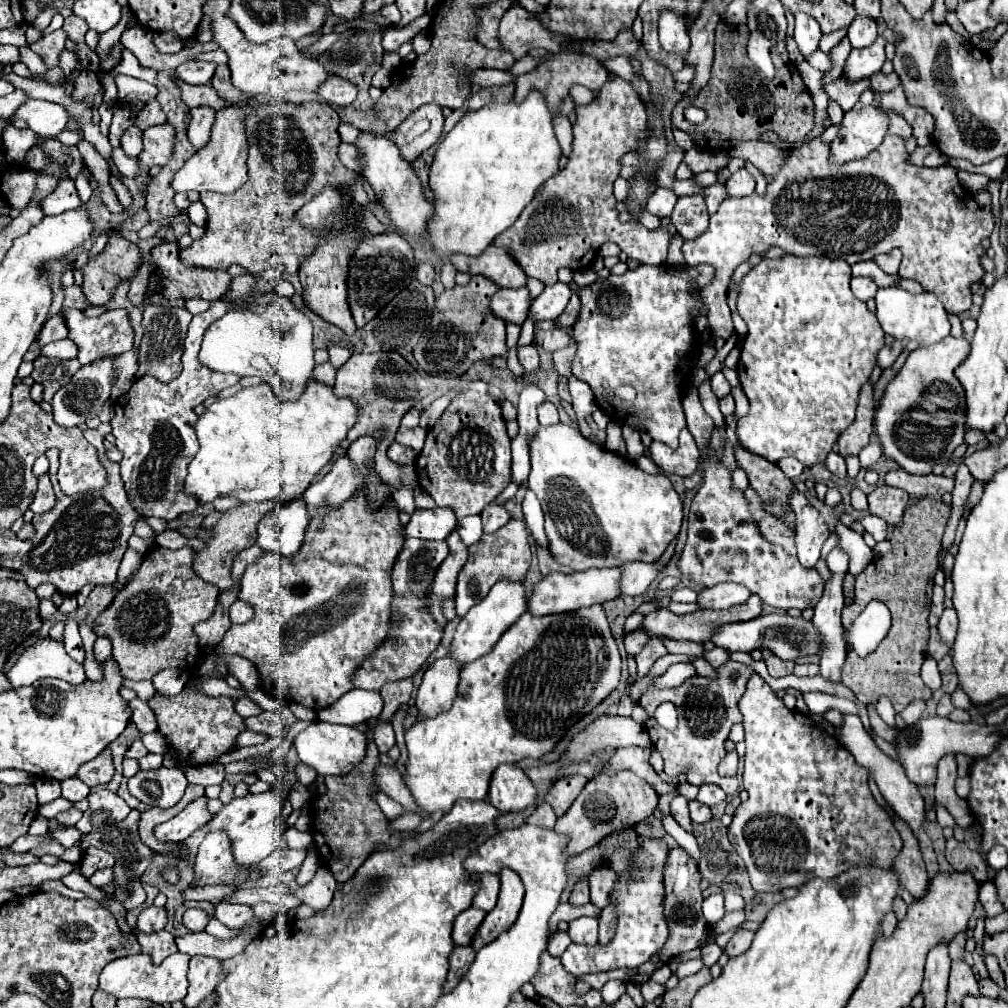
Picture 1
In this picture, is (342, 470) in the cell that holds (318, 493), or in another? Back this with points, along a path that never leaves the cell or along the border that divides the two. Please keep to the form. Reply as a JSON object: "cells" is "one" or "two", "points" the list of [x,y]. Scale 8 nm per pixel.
{"cells":"one","points":[[329,481]]}

